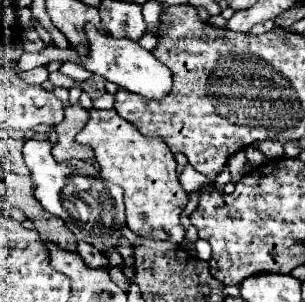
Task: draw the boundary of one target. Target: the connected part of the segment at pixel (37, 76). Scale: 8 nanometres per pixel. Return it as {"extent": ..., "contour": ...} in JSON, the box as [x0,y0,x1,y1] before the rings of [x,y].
{"extent":[20,64,50,84],"contour":[[[42,64],[42,66],[36,66],[34,70],[28,70],[28,72],[22,72],[20,74],[22,80],[26,80],[28,84],[42,84],[48,80],[50,72],[48,72],[48,64]]]}

